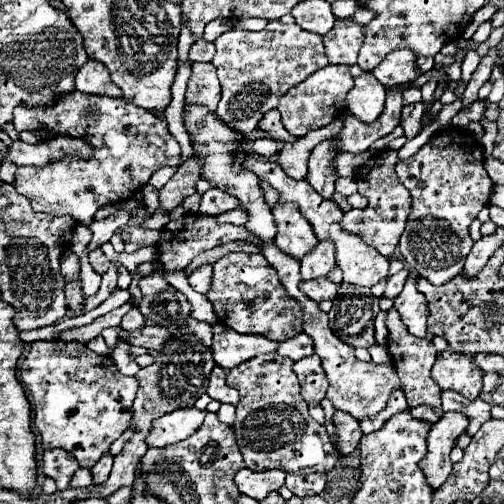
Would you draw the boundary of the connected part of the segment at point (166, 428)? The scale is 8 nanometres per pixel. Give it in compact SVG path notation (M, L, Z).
M179 408L173 414L165 414L153 422L151 434L147 436L149 446L163 448L167 444L175 444L179 440L185 440L193 432L199 430L199 426L205 420L205 410L199 408Z

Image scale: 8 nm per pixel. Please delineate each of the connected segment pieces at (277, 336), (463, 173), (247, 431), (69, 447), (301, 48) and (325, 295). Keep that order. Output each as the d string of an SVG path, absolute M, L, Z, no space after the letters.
M231 252L213 264L211 290L205 298L213 304L213 310L225 326L241 334L263 334L275 342L285 342L303 332L301 304L293 300L277 278L275 268L263 258L263 254Z
M441 130L415 156L397 164L399 180L413 198L399 250L405 266L411 266L411 272L435 286L455 278L471 252L469 226L481 208L487 206L487 194L493 184L483 168L483 160L481 144L467 130Z
M273 352L255 356L251 362L243 362L227 374L227 384L241 396L233 424L235 440L247 468L253 472L273 468L285 470L287 474L329 472L339 458L337 448L329 440L329 434L327 444L321 438L325 428L309 416L307 402L301 396L301 386L291 366L293 362L289 358Z
M51 340L51 342L33 342L31 344L31 350L29 350L29 354L23 360L21 370L19 370L21 384L31 394L33 404L35 404L35 420L33 420L33 424L35 424L37 432L41 434L43 448L63 448L73 458L77 458L77 462L79 462L81 468L93 468L99 462L99 458L109 450L109 444L113 440L117 440L129 428L129 422L131 422L131 404L133 404L133 398L135 398L135 392L137 392L137 380L135 378L129 378L129 376L123 376L115 366L107 366L105 362L109 362L109 356L99 356L99 354L95 354L93 350L89 350L81 342L57 342L57 340Z
M279 20L269 22L261 32L231 28L213 44L217 48L213 66L217 68L221 82L221 100L215 112L223 122L247 136L257 128L265 112L277 108L283 94L329 64L323 38L319 34L307 32L297 24L283 24Z
M315 278L315 280L303 280L299 284L299 290L313 302L333 300L337 296L339 286L333 284L329 278Z

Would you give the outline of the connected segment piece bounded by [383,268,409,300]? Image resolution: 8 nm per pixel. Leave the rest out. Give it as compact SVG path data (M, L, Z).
M403 268L403 270L399 270L397 274L393 274L393 276L389 276L387 278L387 286L385 286L385 298L395 298L395 296L399 296L399 292L403 290L403 284L405 284L405 280L407 280L407 276L409 276L409 270L407 268Z

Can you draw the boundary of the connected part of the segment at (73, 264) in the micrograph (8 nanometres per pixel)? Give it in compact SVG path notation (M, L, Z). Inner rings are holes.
M69 254L63 262L61 262L61 274L65 278L77 278L79 274L79 260L75 254Z

